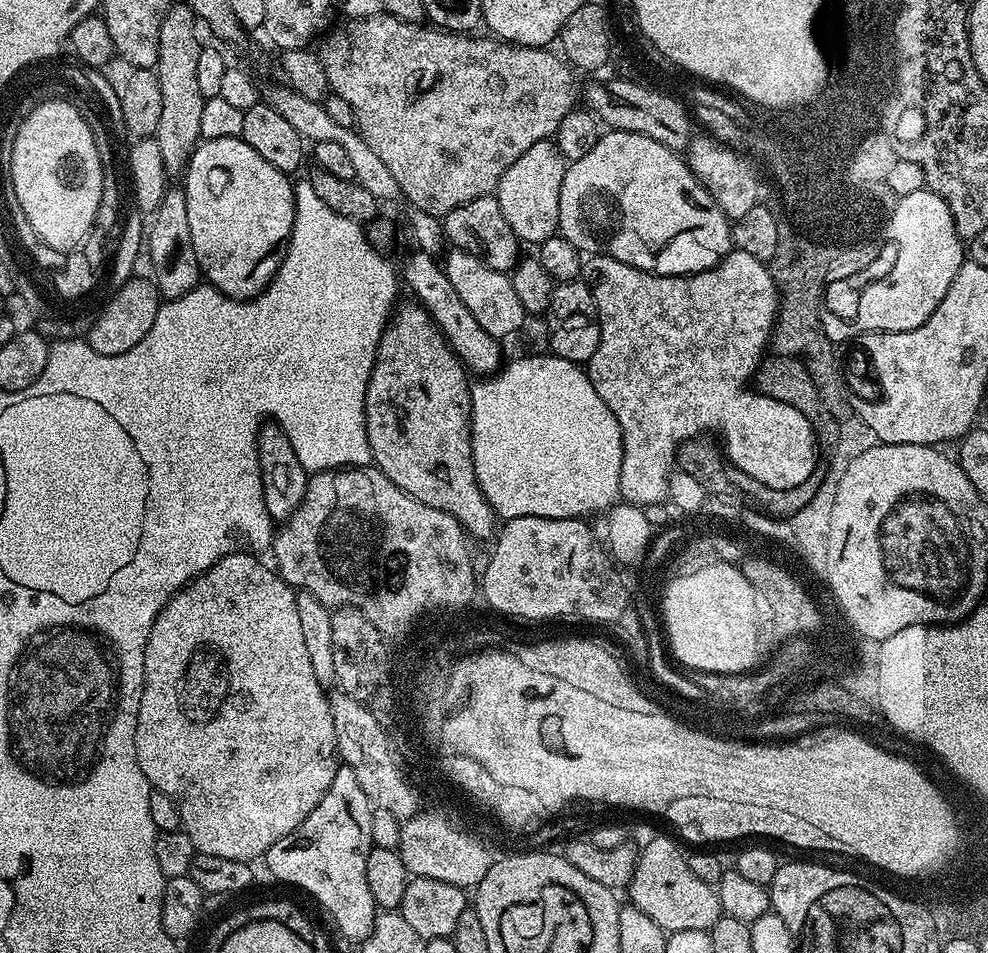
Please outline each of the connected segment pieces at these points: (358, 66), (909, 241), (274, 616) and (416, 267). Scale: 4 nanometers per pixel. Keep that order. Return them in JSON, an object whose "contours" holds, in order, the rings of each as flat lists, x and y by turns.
{"contours":[[[387,14,368,16,364,20,349,19,347,23,348,36,344,32,334,33,333,31,327,37,329,40,318,48,320,61,326,70,328,87,335,95,346,98,346,102,350,102,356,119,355,127,361,138,366,142,366,146,370,146,370,150,374,150,374,154,378,154,378,158,382,158,382,162,390,169,390,174,394,174,404,200,418,206,418,210,426,210,426,214,443,218,450,214,450,210,458,206,466,206,466,202,474,202,474,198,493,195,502,174,506,174,506,170,514,166,514,162,518,162,518,158,522,158,522,154,526,154,526,150,530,150,534,142,555,137,558,122,562,122,562,118,566,118,566,114,573,111,575,104,572,103,578,100,578,88,576,92,578,76,571,72,569,65,555,51,548,52,552,50,547,47,521,48,518,44,501,42,488,34,476,36,457,34,435,26,424,28,425,26,420,24,407,24,405,20]],[[925,187,922,190,914,190,914,194,899,197,895,203,896,209,887,221,886,239,874,262,858,274,853,274,843,282,830,287,833,294,850,292,847,302,834,298,830,302,830,311,821,315,826,337,833,342,852,339,855,341,868,332,901,332,922,326,922,322,926,322,926,318,934,314,938,302,946,298,946,290,950,290,954,274,958,274,958,270,966,262,965,241,961,240,954,226,954,218,950,214,950,206,946,206,942,197]],[[233,550,229,552,227,556,223,556,214,567,208,568,202,575,196,577,195,580,188,581,180,591,175,592,175,594,168,599,162,611,156,615,156,621,150,630,150,638,146,642,144,689,142,690,142,702,138,706,138,726,134,730,134,750,136,751,138,766,142,770,142,774,146,774,146,778,151,782,153,789,157,792,164,792,171,800,176,801,176,805,180,811,180,827,183,829,183,832,189,836,190,842,193,843,195,851,199,853,199,855,256,862,259,856,261,859,261,857,268,853,270,846,274,846,274,842,286,838,286,834,294,831,294,829,304,821,306,814,310,814,310,810,314,810,314,806,318,806,318,802,322,802,322,794,326,794,326,790,330,790,330,782,334,782,334,774,338,767,338,753,336,751,336,735,334,734,334,718,332,717,330,696,329,693,324,693,327,692,325,685,320,684,318,678,314,678,314,666,310,666,310,653,306,651,306,641,302,639,302,626,298,619,296,592,280,577,275,567,268,565,267,568,258,557,251,556,251,554,256,554,253,554,251,551,248,552]],[[419,250,412,253,404,260,404,272,402,268,402,280,408,283,408,288,413,292,420,307,425,308,430,314,432,321,440,327,444,339,452,348,452,352,459,357,464,366,475,375,493,375,503,365,501,341,490,334,474,319,474,314,466,307,466,302,454,290,450,278,446,278,444,265,437,257,426,254]]]}

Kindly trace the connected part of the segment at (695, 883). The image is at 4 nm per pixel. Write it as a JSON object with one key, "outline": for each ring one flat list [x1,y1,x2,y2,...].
{"outline":[[656,836,644,849,639,849,626,895,632,899,629,900,631,907,642,910,642,914,658,922,658,926,668,934,678,930,708,932,722,914,715,887,702,882,702,878,690,870,688,856,680,853,668,836]]}

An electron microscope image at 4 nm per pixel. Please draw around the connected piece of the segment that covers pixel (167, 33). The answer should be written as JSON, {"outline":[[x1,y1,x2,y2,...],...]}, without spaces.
{"outline":[[176,2,162,20,162,30,158,30,158,58,154,71,158,86,162,86,162,114,158,117,158,130,154,138,158,142,158,150,162,150,162,166,170,178,179,177,187,169,192,152,201,143,205,99,198,86,196,72,202,47,196,28,198,21,194,10,182,2]]}

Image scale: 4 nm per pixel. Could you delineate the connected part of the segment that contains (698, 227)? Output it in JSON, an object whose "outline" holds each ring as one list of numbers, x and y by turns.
{"outline":[[605,131,590,154,565,167,558,214,559,235,565,236,580,253,603,254,656,276,691,276,694,272,704,272,734,248,728,215,698,183,685,157,637,132]]}

